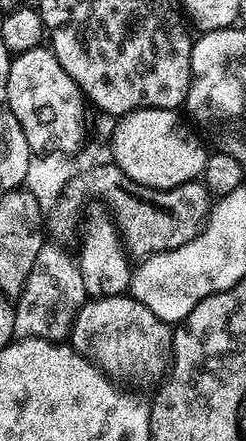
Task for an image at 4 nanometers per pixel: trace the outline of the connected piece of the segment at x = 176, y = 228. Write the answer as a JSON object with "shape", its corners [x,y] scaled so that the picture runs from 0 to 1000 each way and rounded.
{"shape":[[[451,372],[362,376],[268,417],[232,460],[187,485],[187,522],[215,542],[272,553],[325,512],[325,483],[354,458],[394,449],[439,465],[451,501],[484,528],[500,562],[541,587],[581,590],[614,576],[740,562],[829,515],[854,474],[854,442],[825,410],[756,413],[687,431],[630,431],[553,415],[496,385]]]}

